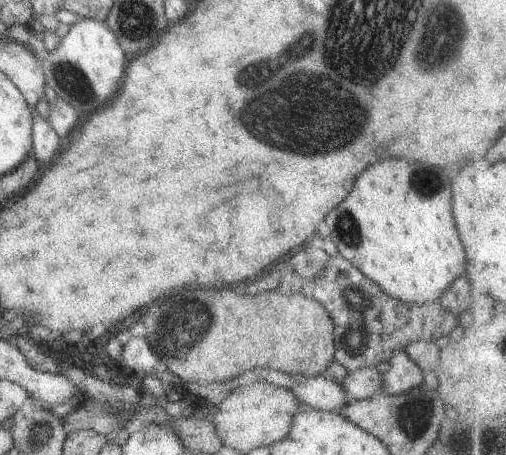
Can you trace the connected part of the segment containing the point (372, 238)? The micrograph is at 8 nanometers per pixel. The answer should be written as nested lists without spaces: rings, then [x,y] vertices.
[[[381,160],[377,164],[371,164],[369,168],[365,168],[365,172],[361,172],[361,176],[357,176],[351,192],[345,196],[345,200],[341,200],[341,204],[337,204],[337,208],[333,208],[327,216],[325,216],[325,224],[330,228],[329,236],[336,246],[337,252],[352,264],[363,276],[366,276],[371,282],[377,286],[391,298],[405,301],[411,305],[422,305],[437,301],[439,295],[456,279],[459,275],[464,274],[465,255],[461,246],[456,226],[453,218],[451,218],[451,194],[449,194],[449,178],[441,168],[431,168],[425,164],[413,164],[413,162],[405,162],[405,160]]]

